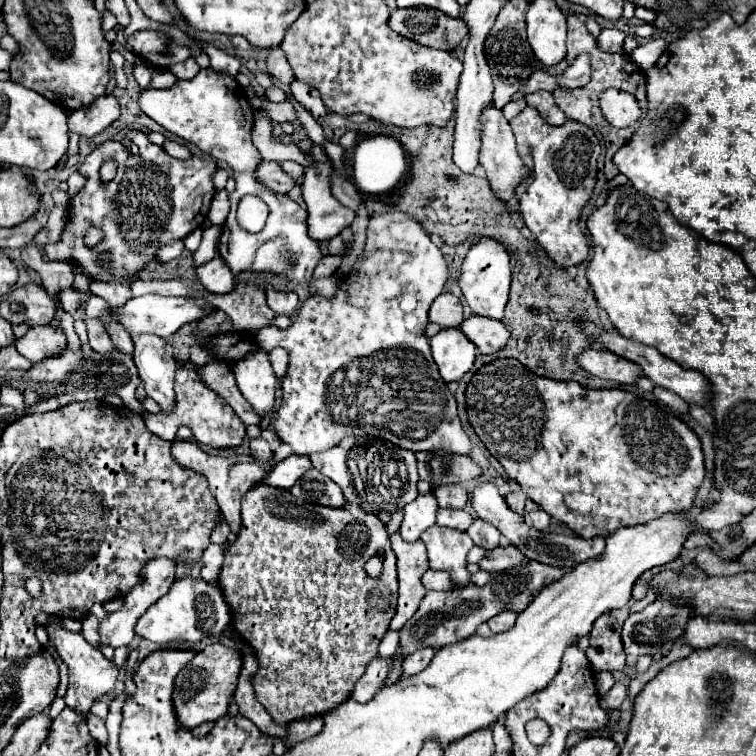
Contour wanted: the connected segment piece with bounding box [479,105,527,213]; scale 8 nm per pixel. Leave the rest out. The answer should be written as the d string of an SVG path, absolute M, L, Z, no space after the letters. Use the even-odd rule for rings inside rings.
M489 105L483 111L481 127L483 127L483 133L481 133L483 147L481 147L481 153L479 153L479 163L485 169L485 175L489 179L489 185L491 185L491 191L495 193L495 197L499 197L499 201L503 201L511 213L517 213L519 203L517 203L515 189L517 189L519 181L523 181L523 177L527 177L527 167L523 165L521 157L517 155L511 125L509 125L509 121L503 117L503 113L499 109Z

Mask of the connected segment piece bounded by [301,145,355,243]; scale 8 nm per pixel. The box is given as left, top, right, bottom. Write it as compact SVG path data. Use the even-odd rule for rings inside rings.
M313 145L311 147L311 155L307 155L307 159L313 163L313 167L305 169L305 179L303 179L303 199L307 203L307 233L309 237L315 237L315 241L331 241L333 237L337 237L345 227L351 225L351 221L355 219L355 213L341 205L333 193L331 193L331 183L329 183L329 173L331 173L331 163L327 161L327 153L323 147Z

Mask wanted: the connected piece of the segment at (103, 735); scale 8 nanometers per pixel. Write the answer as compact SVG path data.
M87 715L87 725L89 725L89 731L91 735L97 739L99 745L107 745L107 729L105 729L105 721L103 719L97 719L95 715Z

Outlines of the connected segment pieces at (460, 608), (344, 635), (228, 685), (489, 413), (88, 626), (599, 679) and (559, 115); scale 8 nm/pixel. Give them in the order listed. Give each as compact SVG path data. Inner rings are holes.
M529 561L525 567L515 567L515 569L507 569L501 573L493 573L487 585L483 587L465 585L463 589L453 589L453 591L427 591L415 617L411 617L411 621L407 621L407 625L399 631L401 635L399 649L401 653L411 655L413 651L423 649L423 647L433 647L437 651L449 643L463 641L465 637L473 635L481 623L489 621L491 617L503 611L521 613L545 585L561 579L563 575L565 575L565 569L561 567L551 567L551 565L543 565L537 561Z
M255 485L249 489L243 499L241 499L241 531L229 547L225 547L225 561L219 571L219 587L225 595L225 601L231 609L231 627L253 647L259 669L253 675L253 689L259 699L259 703L269 711L269 715L279 723L279 725L289 725L291 721L305 719L305 717L315 717L323 715L343 701L351 697L351 691L357 683L357 679L363 675L367 663L377 657L377 645L387 633L389 621L395 615L395 605L397 605L397 565L395 565L395 553L391 549L389 533L381 519L377 515L371 515L363 511L359 505L343 505L339 509L335 507L325 507L325 505L315 505L307 501L299 501L291 495L287 489L277 489L277 487L267 487L267 485ZM379 555L383 559L383 571L377 579L369 577L365 573L365 563L373 557Z
M221 643L207 645L203 651L199 651L175 677L173 705L179 725L183 725L185 729L195 729L201 723L221 719L229 709L229 699L237 687L241 667L241 657Z
M495 359L489 365L483 365L469 381L467 385L467 417L483 445L489 449L489 453L505 467L507 475L519 483L519 487L537 503L541 505L551 517L555 517L561 523L567 523L577 535L591 539L597 535L609 535L619 527L633 527L647 523L651 519L659 519L665 513L679 513L679 511L689 511L693 507L695 491L705 479L705 467L703 467L703 451L701 451L701 441L699 437L675 415L669 411L661 409L657 403L651 403L631 391L623 389L587 389L579 385L577 381L555 381L547 377L539 377L531 371L525 369L515 359Z
M87 615L83 619L83 637L93 645L93 647L99 647L99 619L95 615Z
M597 673L597 675L595 675L595 685L597 685L599 695L607 693L607 691L613 687L613 683L615 683L615 679L613 679L611 673Z
M545 91L531 93L531 95L525 97L525 101L527 101L529 107L537 109L539 115L541 115L549 125L563 125L563 121L567 121L565 113L555 105L551 93L545 93Z

